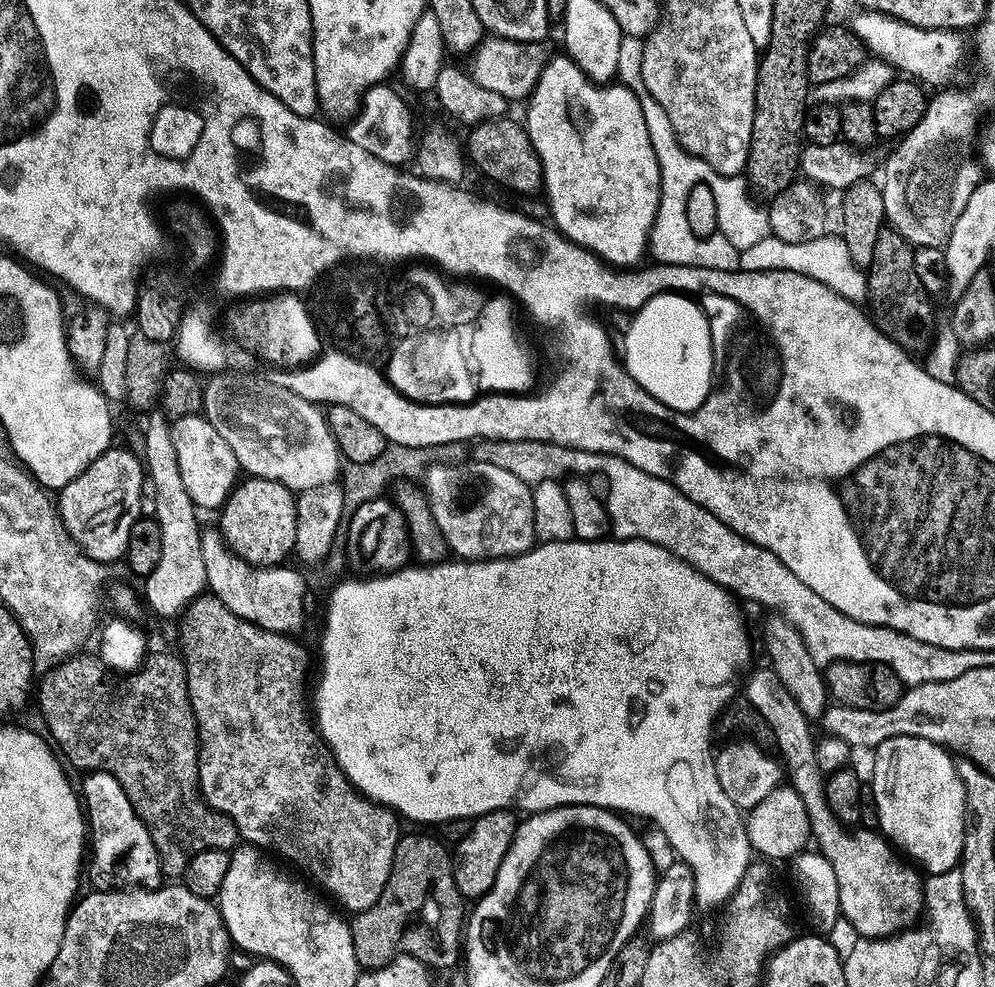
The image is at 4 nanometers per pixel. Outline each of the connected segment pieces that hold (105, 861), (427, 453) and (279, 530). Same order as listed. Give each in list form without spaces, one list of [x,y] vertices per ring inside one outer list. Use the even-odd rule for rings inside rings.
[[[89,772],[83,779],[84,785],[79,785],[78,792],[82,797],[82,807],[86,813],[86,832],[90,837],[90,859],[86,864],[86,876],[87,879],[88,876],[92,879],[91,887],[96,890],[124,890],[129,886],[151,890],[161,887],[162,873],[158,850],[154,850],[154,842],[146,826],[138,818],[134,806],[130,806],[126,790],[118,786],[118,778],[105,772]]]
[[[465,443],[439,444],[435,448],[413,448],[410,454],[400,454],[404,456],[394,456],[388,460],[385,455],[380,456],[370,463],[345,463],[341,467],[341,481],[344,490],[344,506],[342,516],[340,516],[340,523],[336,528],[336,533],[330,546],[329,553],[325,561],[321,562],[318,567],[311,569],[305,575],[305,584],[309,593],[315,597],[326,598],[329,593],[333,591],[336,583],[339,583],[343,577],[344,568],[347,569],[349,557],[349,526],[350,518],[353,517],[354,511],[358,510],[365,502],[370,502],[377,499],[383,492],[384,484],[390,477],[393,480],[404,480],[407,478],[419,477],[426,469],[434,463],[437,464],[455,464],[457,462],[465,461],[469,455],[470,450]],[[468,452],[468,454],[467,454]]]
[[[244,478],[233,487],[219,509],[218,527],[224,541],[238,558],[254,568],[274,568],[293,555],[295,546],[295,506],[297,497],[282,482],[266,478]]]

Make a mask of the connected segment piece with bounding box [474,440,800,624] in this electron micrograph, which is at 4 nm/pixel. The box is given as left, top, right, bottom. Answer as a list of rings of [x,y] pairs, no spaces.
[[[487,440],[479,441],[475,448],[476,460],[508,470],[531,486],[543,481],[559,481],[568,475],[591,476],[612,472],[608,476],[608,496],[604,501],[610,532],[615,539],[644,540],[666,548],[679,560],[685,560],[692,568],[697,568],[701,574],[727,588],[733,597],[753,600],[761,604],[764,610],[780,613],[791,624],[796,621],[796,604],[800,604],[800,584],[796,582],[798,577],[794,574],[790,576],[782,567],[770,570],[754,568],[752,554],[746,558],[746,538],[730,530],[730,526],[714,518],[714,514],[702,506],[688,502],[683,505],[684,512],[680,508],[672,508],[674,489],[662,478],[639,472],[630,466],[630,462],[617,456],[562,447],[540,440]]]

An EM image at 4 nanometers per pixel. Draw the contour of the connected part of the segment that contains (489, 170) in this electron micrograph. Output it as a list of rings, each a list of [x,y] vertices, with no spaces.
[[[511,115],[493,116],[490,120],[483,120],[481,124],[471,125],[468,132],[468,148],[466,144],[466,156],[472,164],[488,180],[496,184],[505,184],[516,192],[528,196],[531,192],[539,193],[544,187],[544,175],[542,174],[542,162],[530,142],[528,132],[519,119],[511,120]]]

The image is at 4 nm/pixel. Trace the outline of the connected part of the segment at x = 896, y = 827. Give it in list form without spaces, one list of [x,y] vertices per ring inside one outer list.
[[[894,737],[884,740],[873,751],[872,781],[875,806],[879,814],[881,833],[897,848],[918,860],[927,873],[953,871],[961,856],[964,838],[965,791],[957,776],[955,761],[944,747],[916,737]]]

